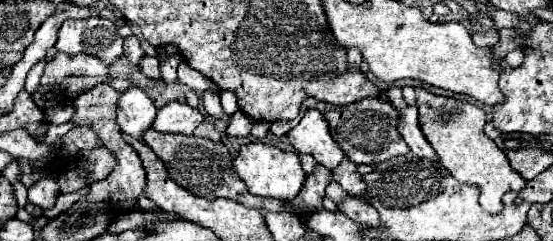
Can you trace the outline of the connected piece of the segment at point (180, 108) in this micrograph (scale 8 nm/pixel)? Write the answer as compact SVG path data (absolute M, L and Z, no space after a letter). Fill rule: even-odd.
M180 101L168 103L162 109L158 109L158 115L152 123L152 127L156 127L160 133L192 133L200 123L204 121L204 115Z

